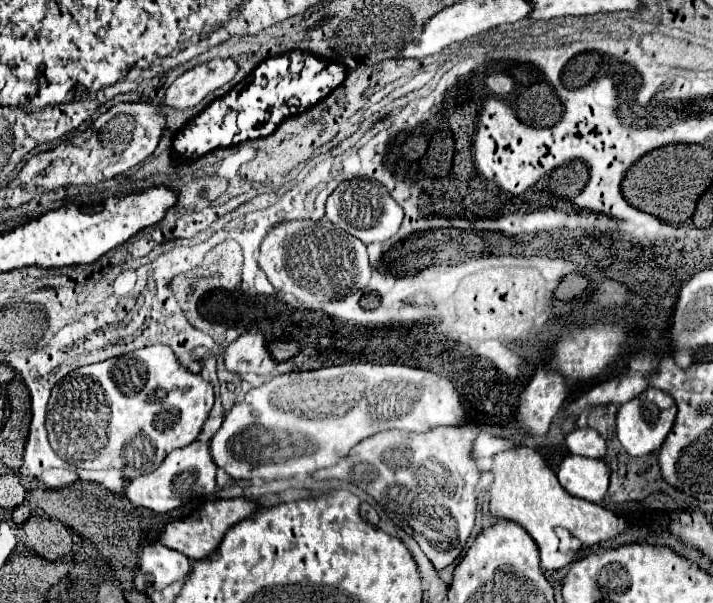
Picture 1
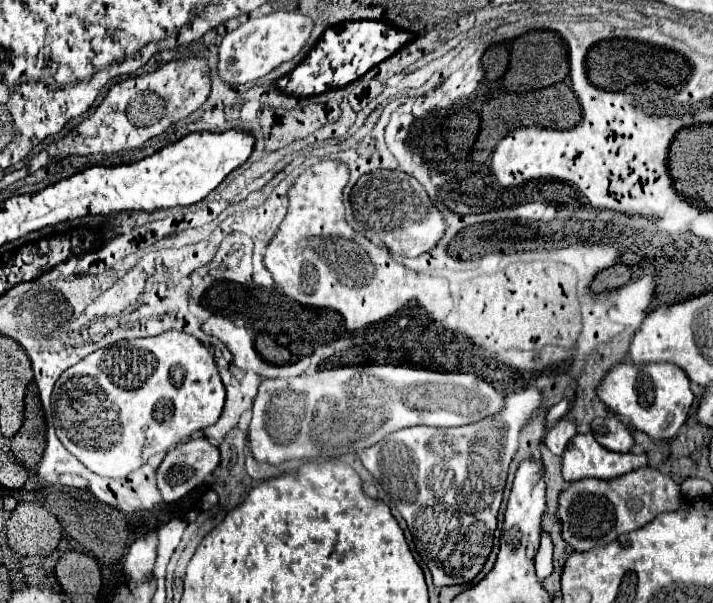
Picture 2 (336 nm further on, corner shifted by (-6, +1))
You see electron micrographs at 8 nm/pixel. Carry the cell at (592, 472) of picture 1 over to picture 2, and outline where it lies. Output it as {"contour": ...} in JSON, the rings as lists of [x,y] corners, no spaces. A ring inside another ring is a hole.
{"contour":[[[577,433],[563,453],[563,479],[575,483],[581,479],[619,479],[647,465],[645,453],[615,453],[595,441],[591,433]]]}

